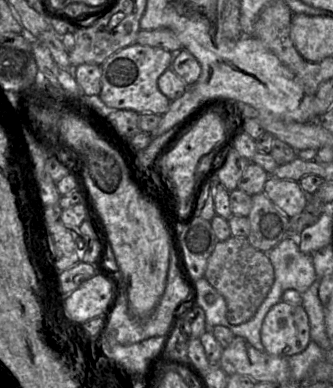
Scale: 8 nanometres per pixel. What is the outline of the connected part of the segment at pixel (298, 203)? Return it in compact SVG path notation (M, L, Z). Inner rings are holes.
M269 176L263 192L289 218L303 212L309 202L309 196L302 190L299 181Z

